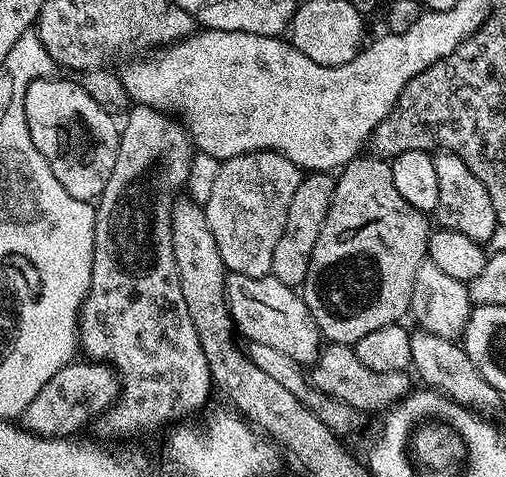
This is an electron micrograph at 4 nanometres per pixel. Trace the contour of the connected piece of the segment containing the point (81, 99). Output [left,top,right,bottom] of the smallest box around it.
[25,77,121,201]

